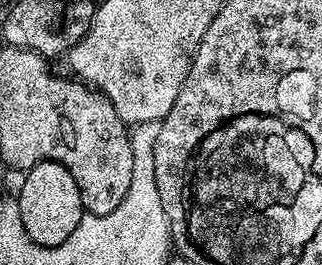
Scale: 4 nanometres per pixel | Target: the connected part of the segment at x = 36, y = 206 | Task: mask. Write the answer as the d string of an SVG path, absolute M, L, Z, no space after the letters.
M45 160L25 173L22 185L16 191L16 199L20 206L20 222L24 222L24 230L28 230L28 238L40 246L60 246L80 226L80 218L84 215L82 195L76 186L76 178L68 174L64 166L51 160Z

